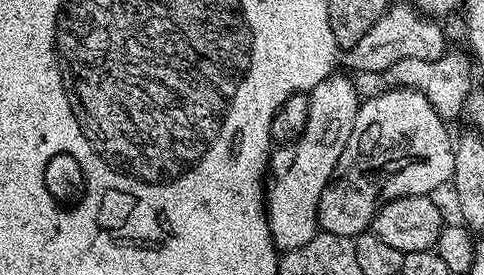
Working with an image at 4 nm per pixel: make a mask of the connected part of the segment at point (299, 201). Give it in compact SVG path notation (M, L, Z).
M331 75L325 81L320 81L315 88L309 93L309 124L305 126L305 132L301 134L300 138L292 143L286 144L284 147L277 147L272 150L267 166L268 172L273 173L273 182L268 182L267 185L267 216L269 219L269 233L275 238L275 245L278 250L288 251L299 245L306 245L309 242L310 237L316 237L319 232L319 226L317 223L317 198L323 195L325 190L325 183L333 177L333 166L339 163L339 155L341 149L345 145L346 139L348 139L350 126L355 123L357 111L359 108L359 96L353 84L351 84L350 78L337 77L338 75Z

